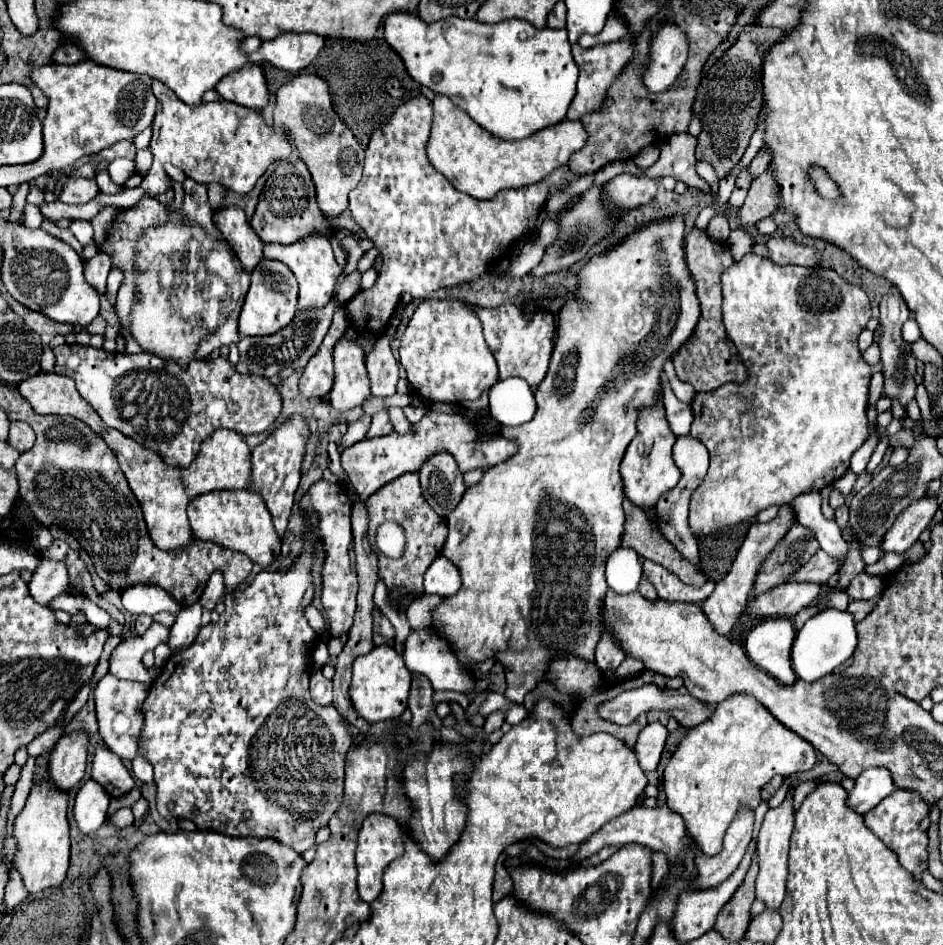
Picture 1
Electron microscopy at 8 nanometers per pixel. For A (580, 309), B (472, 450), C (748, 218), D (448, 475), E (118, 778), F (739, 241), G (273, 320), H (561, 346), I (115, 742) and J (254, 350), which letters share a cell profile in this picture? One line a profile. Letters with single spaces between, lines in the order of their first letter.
A H
B
C
D
E
F
G
I
J

